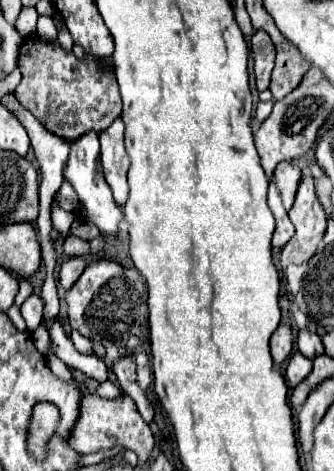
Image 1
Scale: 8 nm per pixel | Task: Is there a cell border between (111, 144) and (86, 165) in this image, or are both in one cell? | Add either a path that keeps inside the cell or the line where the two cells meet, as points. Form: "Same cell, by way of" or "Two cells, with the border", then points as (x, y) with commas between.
Two cells, with the border (99, 133), (99, 141), (101, 144), (101, 154), (99, 155), (99, 157)

